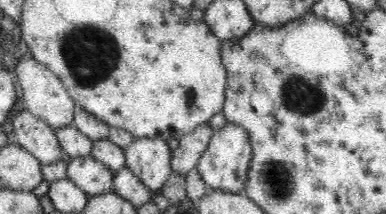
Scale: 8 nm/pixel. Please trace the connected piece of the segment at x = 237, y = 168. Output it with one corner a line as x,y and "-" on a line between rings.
226,124
214,133
208,142
208,147
202,152
197,161
196,170
202,182
210,189
220,189
222,192
240,194
248,177
251,148
249,137
244,128
238,125

